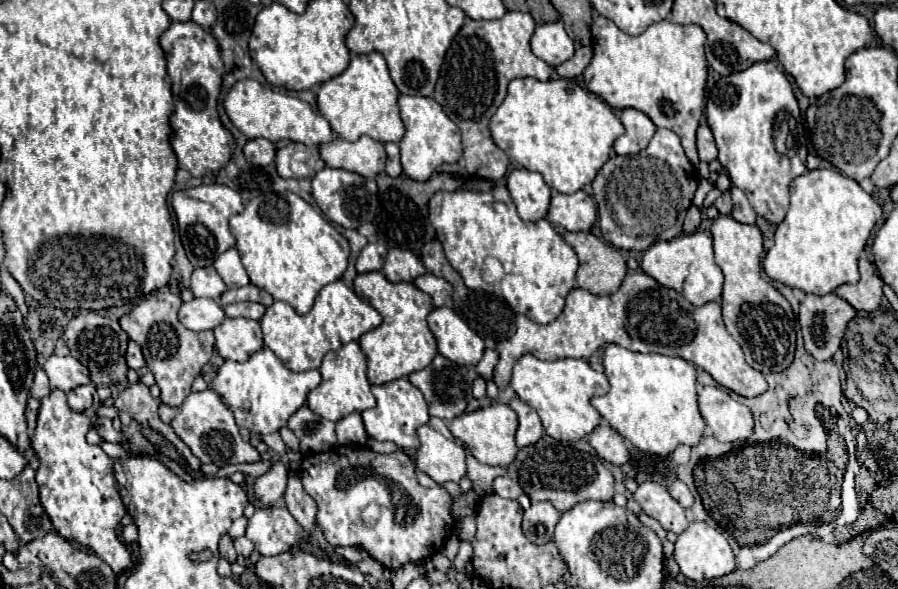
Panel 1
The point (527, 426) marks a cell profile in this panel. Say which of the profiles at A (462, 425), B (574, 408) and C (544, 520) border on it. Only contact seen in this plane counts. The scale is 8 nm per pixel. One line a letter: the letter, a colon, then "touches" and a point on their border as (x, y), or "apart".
A: touches (517, 425)
B: touches (535, 411)
C: apart

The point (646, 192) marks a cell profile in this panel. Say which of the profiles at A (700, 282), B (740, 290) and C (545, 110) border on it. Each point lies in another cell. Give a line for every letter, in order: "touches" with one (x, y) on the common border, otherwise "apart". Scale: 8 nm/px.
A: touches (661, 240)
B: apart
C: touches (600, 168)

